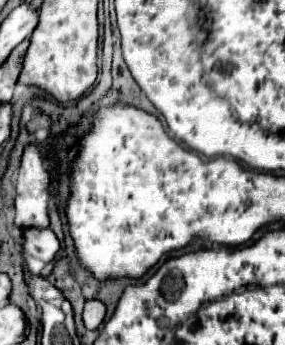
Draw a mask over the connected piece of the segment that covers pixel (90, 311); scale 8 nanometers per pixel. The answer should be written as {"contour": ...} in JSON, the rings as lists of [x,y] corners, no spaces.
{"contour":[[[92,299],[92,301],[86,301],[84,305],[84,313],[82,313],[82,321],[84,321],[84,327],[86,329],[98,329],[100,323],[104,321],[104,315],[106,315],[106,307],[104,303]]]}

